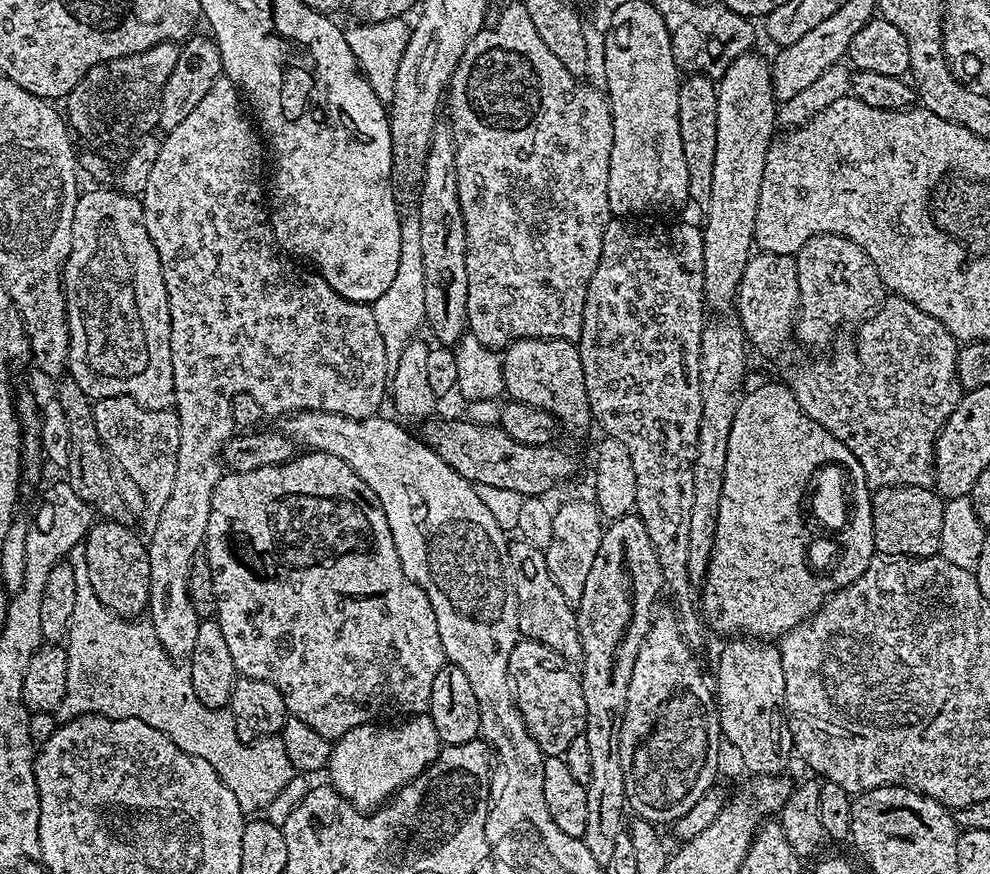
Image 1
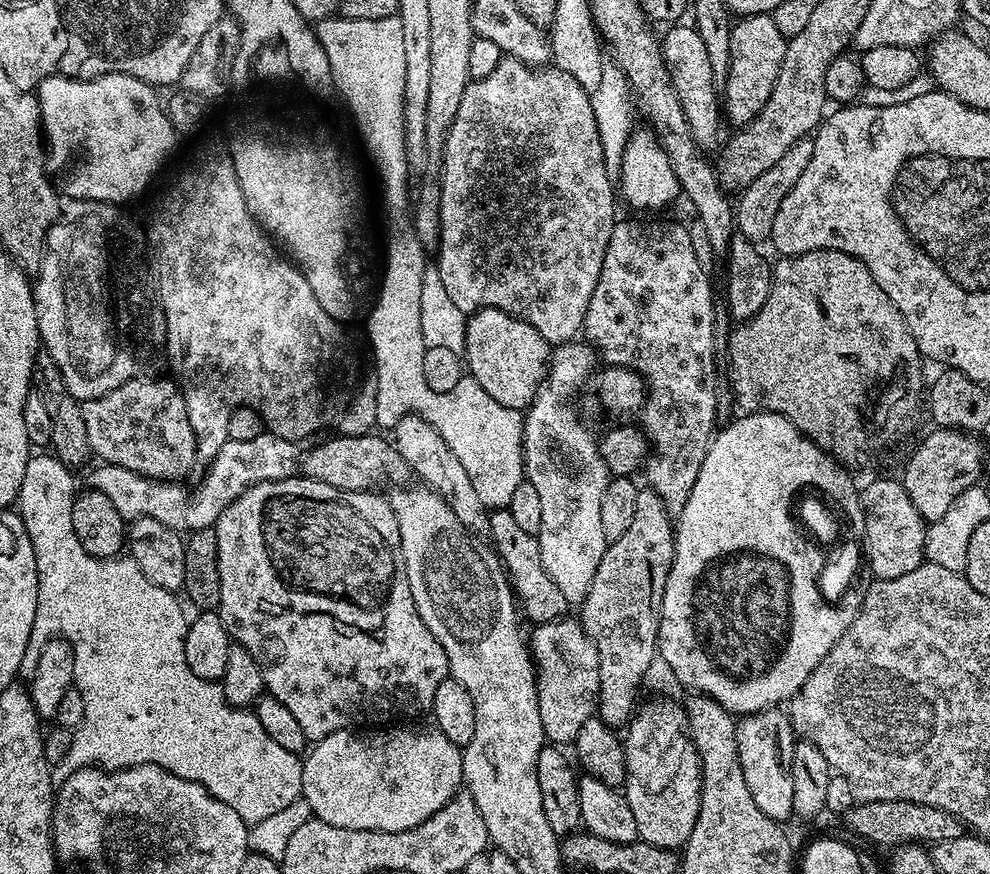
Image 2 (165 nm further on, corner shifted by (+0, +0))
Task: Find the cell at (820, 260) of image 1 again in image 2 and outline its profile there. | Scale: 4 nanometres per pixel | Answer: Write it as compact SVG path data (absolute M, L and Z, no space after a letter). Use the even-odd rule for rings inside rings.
M815 248L806 254L786 256L777 259L777 264L772 268L772 285L766 302L762 302L762 310L754 314L750 320L735 325L732 337L728 340L728 368L732 371L732 392L741 404L745 413L749 412L777 412L782 414L806 438L814 441L823 452L831 454L845 466L852 464L868 464L883 448L888 448L899 436L904 436L912 428L912 419L916 411L921 411L922 401L926 396L926 380L924 384L924 364L922 348L908 321L886 298L886 290L874 282L874 274L866 270L866 266L858 258L833 248Z

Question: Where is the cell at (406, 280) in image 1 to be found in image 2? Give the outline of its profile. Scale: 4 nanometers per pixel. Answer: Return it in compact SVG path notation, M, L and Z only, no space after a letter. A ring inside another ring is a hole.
M333 14L325 16L323 20L319 21L319 23L315 25L315 30L316 36L320 39L320 45L326 50L326 56L330 62L330 68L332 70L332 80L336 83L336 89L339 92L339 95L343 98L343 101L346 103L351 117L353 114L356 118L356 120L354 119L354 124L358 129L359 135L362 137L363 147L365 144L365 146L372 151L372 160L376 163L376 172L380 175L381 186L384 187L384 208L388 211L389 218L392 219L392 257L390 257L389 260L387 257L386 269L382 274L382 283L379 285L378 295L375 297L374 303L371 305L371 308L373 307L372 313L370 313L371 308L367 313L367 316L369 315L368 338L372 342L372 348L376 351L376 358L380 362L378 370L376 369L376 377L379 382L378 394L376 395L377 425L379 425L381 429L384 427L388 428L388 430L392 430L395 429L396 423L398 423L403 416L421 416L423 420L430 422L430 426L434 426L434 428L442 434L442 438L446 438L446 444L450 446L450 450L454 450L454 454L458 457L458 462L462 462L462 467L466 469L466 474L470 478L470 482L473 484L474 490L478 494L478 498L482 498L485 508L489 510L507 509L510 498L514 495L514 489L526 479L524 474L524 416L522 415L521 409L511 408L510 406L502 406L502 402L498 402L494 398L490 398L490 394L486 394L486 390L482 390L482 386L478 386L478 382L473 376L471 376L471 374L464 375L462 382L458 382L456 389L453 390L453 392L447 392L446 394L438 394L434 390L430 390L429 384L426 383L424 359L428 353L429 346L428 343L424 341L424 334L422 332L422 312L426 303L426 297L424 297L425 249L422 247L414 231L414 196L412 200L411 194L408 193L408 183L412 180L414 169L412 165L408 163L408 150L406 148L407 139L404 136L404 91L406 90L407 60L406 38L404 37L404 27L402 26L400 17L399 15L394 15L387 16L386 18L358 18L357 20L351 20L345 16Z

